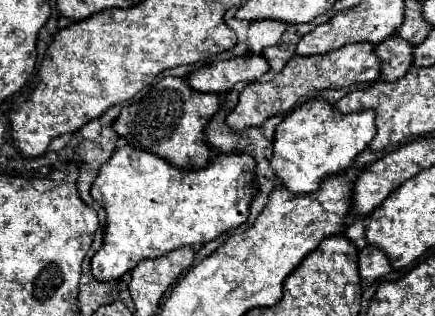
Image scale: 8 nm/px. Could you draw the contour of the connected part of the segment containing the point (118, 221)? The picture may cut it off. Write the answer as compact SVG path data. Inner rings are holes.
M130 145L116 149L112 159L106 165L102 165L90 189L92 197L106 209L104 245L92 257L92 275L98 281L116 281L126 271L132 271L136 263L144 259L160 257L162 253L168 253L184 245L200 247L216 239L220 233L240 227L242 223L246 223L250 213L252 189L254 189L254 157L250 155L220 153L204 169L186 171L176 165L170 165L166 159L154 153L138 151Z

